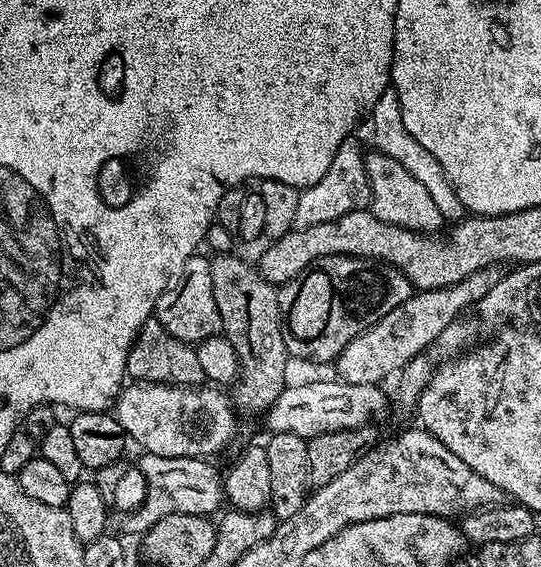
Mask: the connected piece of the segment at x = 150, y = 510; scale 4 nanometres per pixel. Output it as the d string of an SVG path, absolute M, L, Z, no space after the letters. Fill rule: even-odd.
M146 454L140 457L139 472L147 483L147 493L144 494L143 501L124 518L125 531L136 532L136 534L147 532L154 524L161 522L165 514L193 514L210 517L220 511L219 503L222 505L225 500L223 482L221 472L211 465L210 459L198 456L165 458Z

